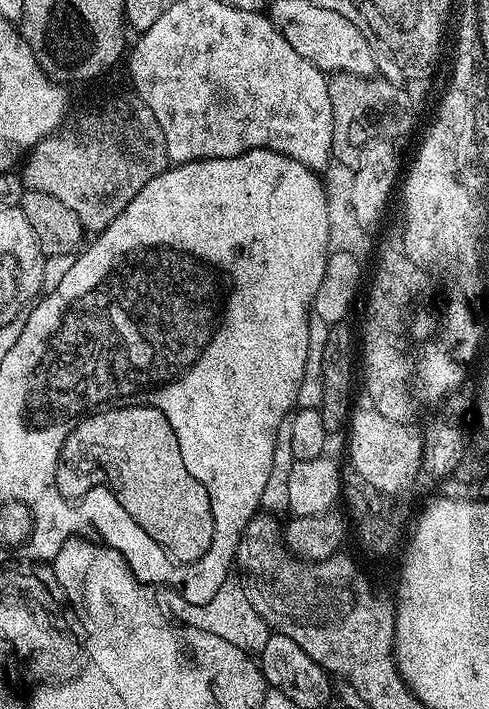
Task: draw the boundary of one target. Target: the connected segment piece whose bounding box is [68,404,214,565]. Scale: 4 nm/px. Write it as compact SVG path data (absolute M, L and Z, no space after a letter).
M136 404L128 408L128 412L108 412L108 416L96 416L96 420L80 424L80 432L76 432L76 436L72 436L68 442L68 452L84 452L84 456L96 456L96 462L104 460L104 464L108 464L107 484L111 486L118 502L122 502L124 508L128 508L128 512L132 512L132 516L136 516L136 520L140 520L140 524L152 532L154 542L161 544L169 557L180 565L192 564L213 551L214 546L208 541L208 536L212 536L214 531L214 518L208 512L212 503L204 493L205 481L192 474L185 456L180 453L176 434L162 410Z

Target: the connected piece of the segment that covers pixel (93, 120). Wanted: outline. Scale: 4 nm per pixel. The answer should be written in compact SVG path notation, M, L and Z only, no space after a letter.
M120 104L104 108L101 113L87 116L80 128L68 124L65 129L65 132L53 131L27 153L26 163L23 165L24 184L29 189L58 198L77 215L82 228L89 233L103 232L106 226L114 222L114 218L124 213L128 203L138 194L138 190L142 190L142 186L146 186L146 182L150 182L150 178L162 174L169 167L162 126L158 126L158 118L154 118L152 112L144 112L144 104Z

